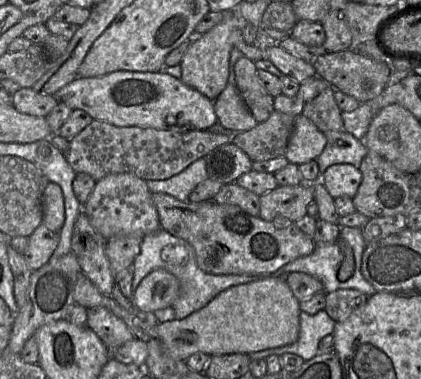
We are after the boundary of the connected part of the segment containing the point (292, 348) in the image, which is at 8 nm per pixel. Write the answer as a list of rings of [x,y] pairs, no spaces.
[[[325,309],[316,314],[300,313],[300,331],[298,340],[290,345],[252,352],[251,360],[266,359],[271,355],[282,356],[285,353],[293,353],[302,357],[305,361],[315,357],[318,352],[318,344],[326,335],[334,331],[336,322],[327,314]]]

